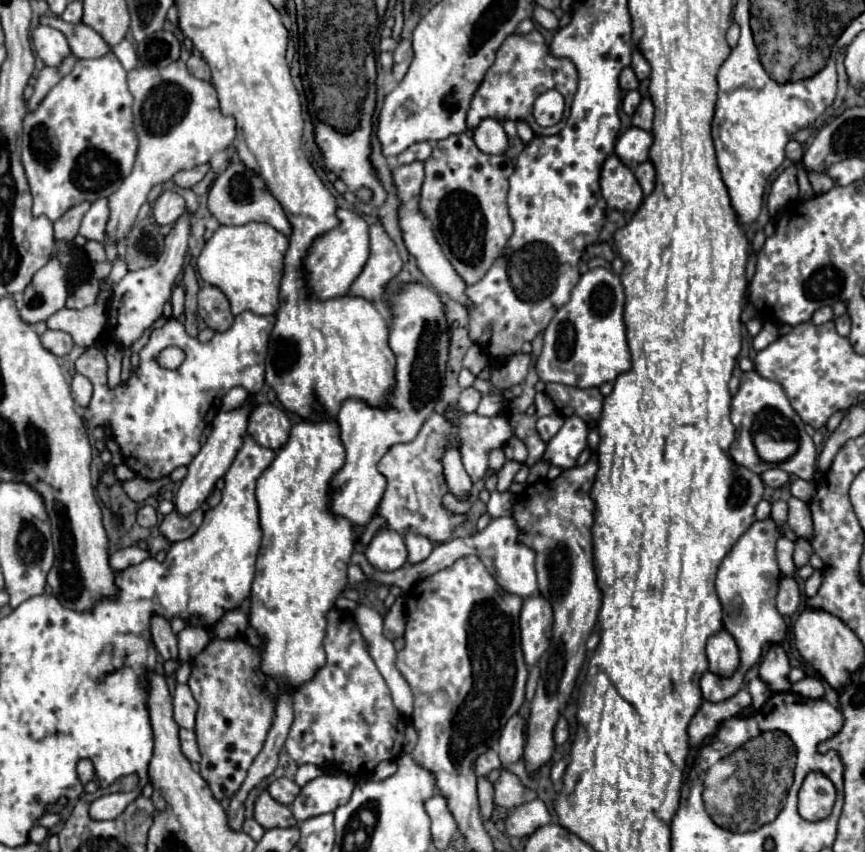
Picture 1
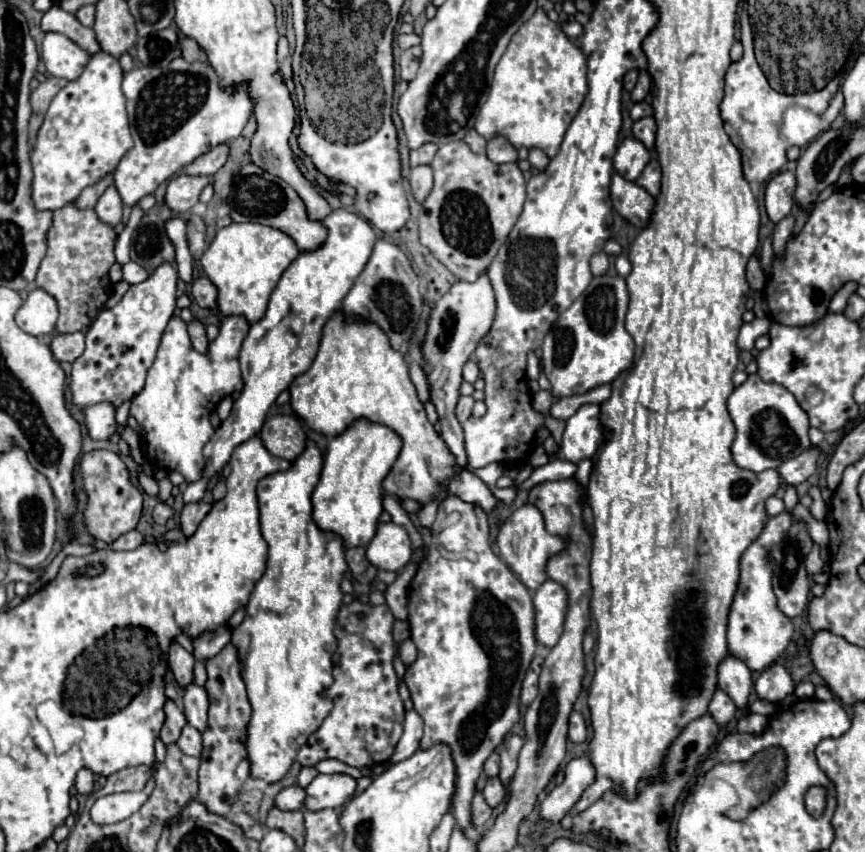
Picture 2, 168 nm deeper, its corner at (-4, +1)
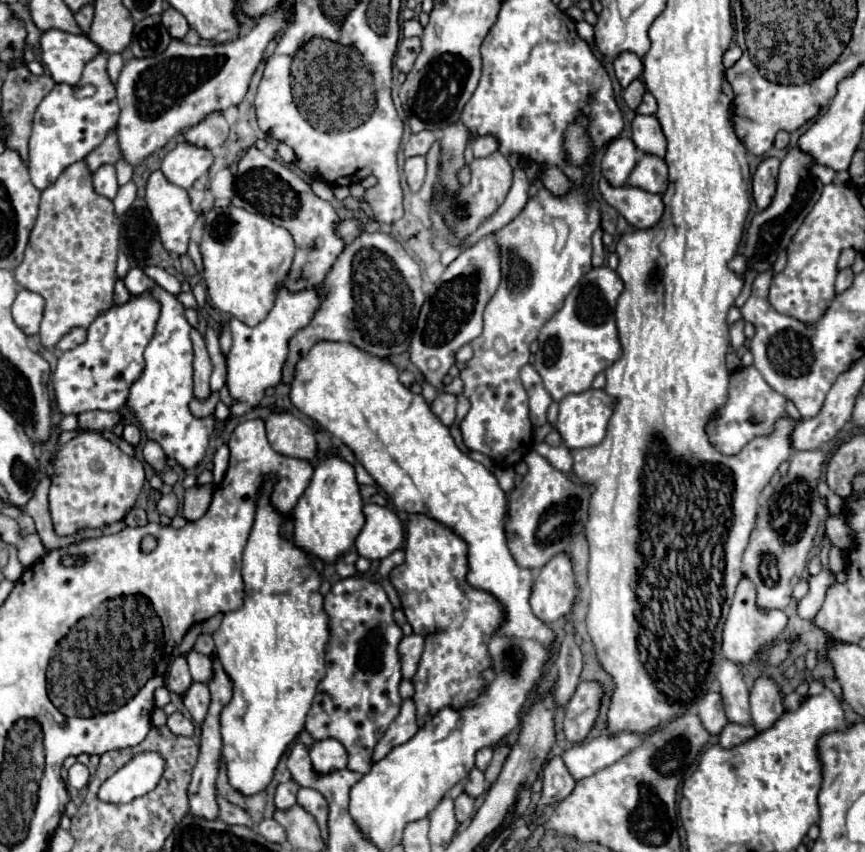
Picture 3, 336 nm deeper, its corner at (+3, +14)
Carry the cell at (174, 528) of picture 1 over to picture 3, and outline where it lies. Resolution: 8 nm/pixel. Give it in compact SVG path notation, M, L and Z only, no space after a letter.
M197 485L187 489L185 501L183 501L183 517L187 521L197 521L199 517L203 517L209 509L213 491L215 491L215 485Z

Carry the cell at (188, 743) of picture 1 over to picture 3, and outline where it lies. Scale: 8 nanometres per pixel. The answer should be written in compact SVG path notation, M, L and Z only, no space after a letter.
M181 711L169 715L167 727L169 727L175 735L185 735L185 737L191 737L191 735L193 735L193 721L191 721L191 717L187 717L187 715L181 713Z

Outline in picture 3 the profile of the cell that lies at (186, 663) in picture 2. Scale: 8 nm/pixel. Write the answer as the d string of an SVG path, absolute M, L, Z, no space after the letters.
M177 655L177 659L171 663L169 667L169 673L167 673L167 689L169 691L175 691L177 695L185 695L187 689L191 687L193 679L189 675L189 667L187 667L187 661L183 655Z

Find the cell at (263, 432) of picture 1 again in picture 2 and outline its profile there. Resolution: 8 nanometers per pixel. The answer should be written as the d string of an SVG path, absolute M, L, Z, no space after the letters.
M276 414L268 418L258 434L270 450L270 454L284 458L284 460L294 460L306 446L306 434L302 430L302 424L296 416L286 416L286 414Z

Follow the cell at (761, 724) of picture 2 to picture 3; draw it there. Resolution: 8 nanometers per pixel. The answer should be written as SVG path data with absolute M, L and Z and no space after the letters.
M729 723L719 735L719 745L723 745L723 749L733 749L735 745L741 745L743 741L749 741L751 737L755 737L755 733L757 731L753 727L741 727L741 725Z

